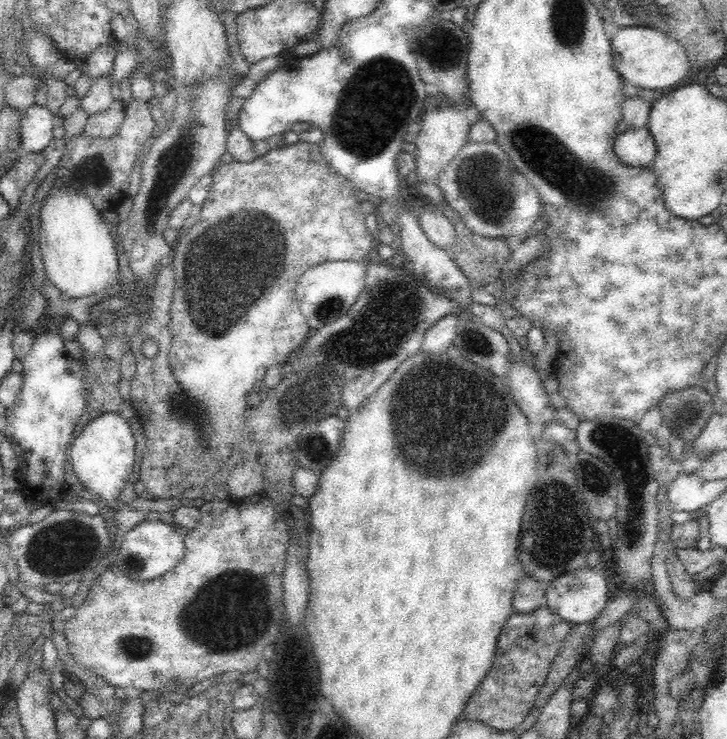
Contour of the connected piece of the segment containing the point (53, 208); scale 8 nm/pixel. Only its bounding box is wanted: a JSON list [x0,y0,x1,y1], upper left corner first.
[38,188,120,299]

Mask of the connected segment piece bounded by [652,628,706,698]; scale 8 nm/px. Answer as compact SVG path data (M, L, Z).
M664 628L664 636L658 642L658 656L654 669L655 698L669 692L669 682L688 664L692 650L700 642L705 630L673 630Z

